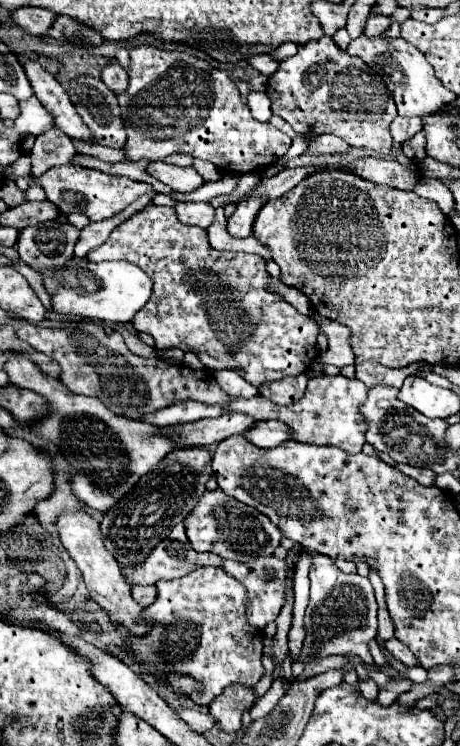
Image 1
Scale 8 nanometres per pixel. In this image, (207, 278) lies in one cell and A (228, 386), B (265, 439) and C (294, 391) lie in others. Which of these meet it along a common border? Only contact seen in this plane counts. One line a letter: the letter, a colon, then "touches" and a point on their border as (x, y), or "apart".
A: touches (242, 377)
B: apart
C: touches (281, 378)

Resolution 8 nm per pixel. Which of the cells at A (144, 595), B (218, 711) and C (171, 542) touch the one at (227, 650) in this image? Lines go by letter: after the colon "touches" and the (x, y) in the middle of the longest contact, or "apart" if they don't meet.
A: touches (155, 598)
B: touches (229, 686)
C: touches (188, 573)

